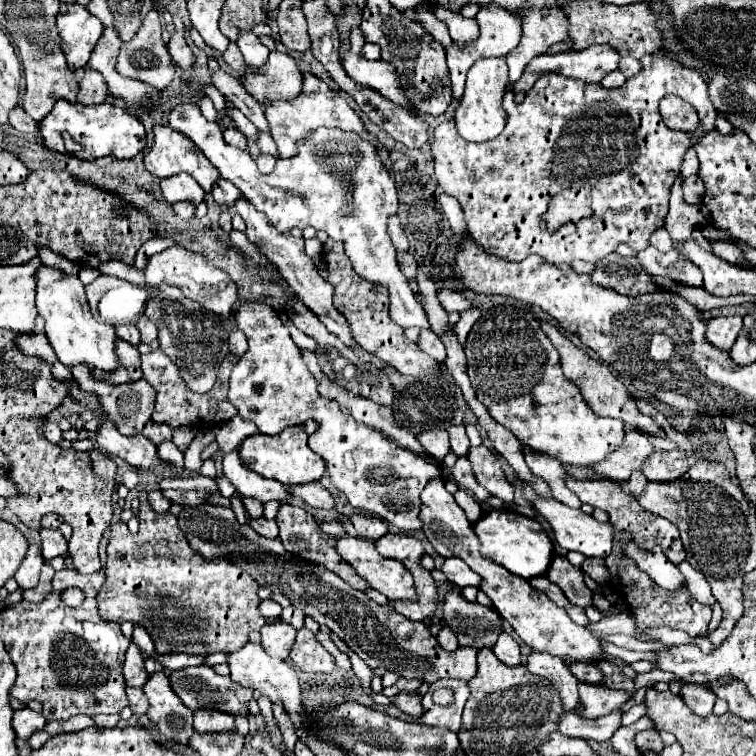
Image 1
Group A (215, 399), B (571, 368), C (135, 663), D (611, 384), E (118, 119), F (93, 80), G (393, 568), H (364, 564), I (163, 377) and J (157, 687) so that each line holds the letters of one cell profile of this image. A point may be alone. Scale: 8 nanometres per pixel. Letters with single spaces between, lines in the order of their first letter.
A I
B D
C
E
F
G H
J

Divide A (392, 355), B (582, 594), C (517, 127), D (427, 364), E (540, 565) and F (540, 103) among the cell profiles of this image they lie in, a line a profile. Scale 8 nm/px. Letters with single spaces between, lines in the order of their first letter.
A D
B
C F
E

